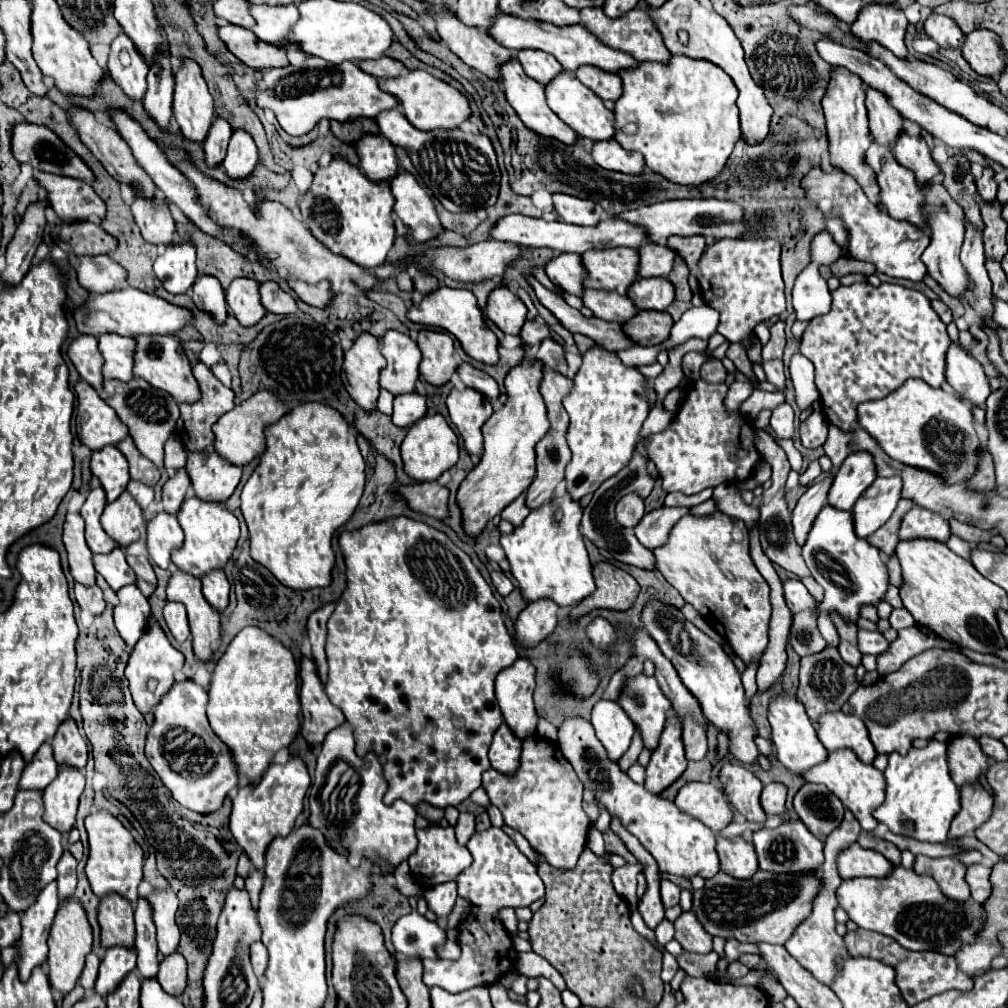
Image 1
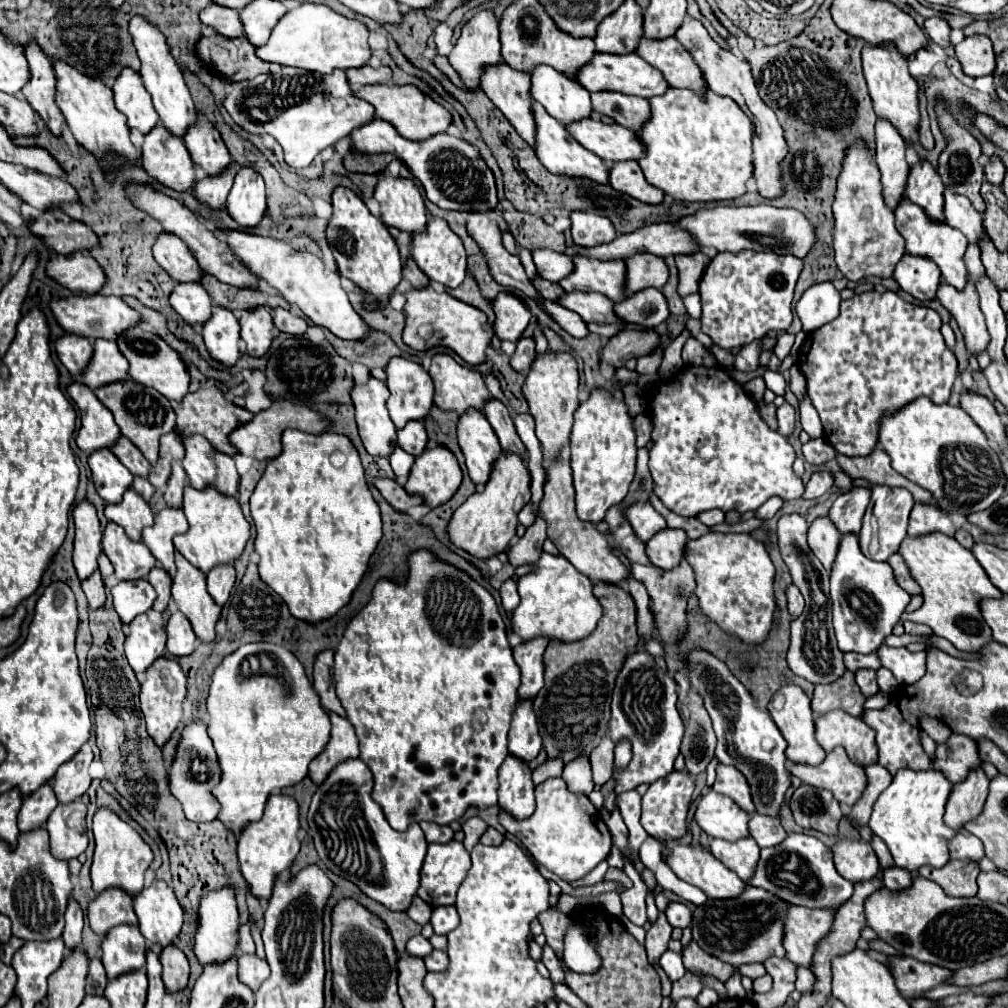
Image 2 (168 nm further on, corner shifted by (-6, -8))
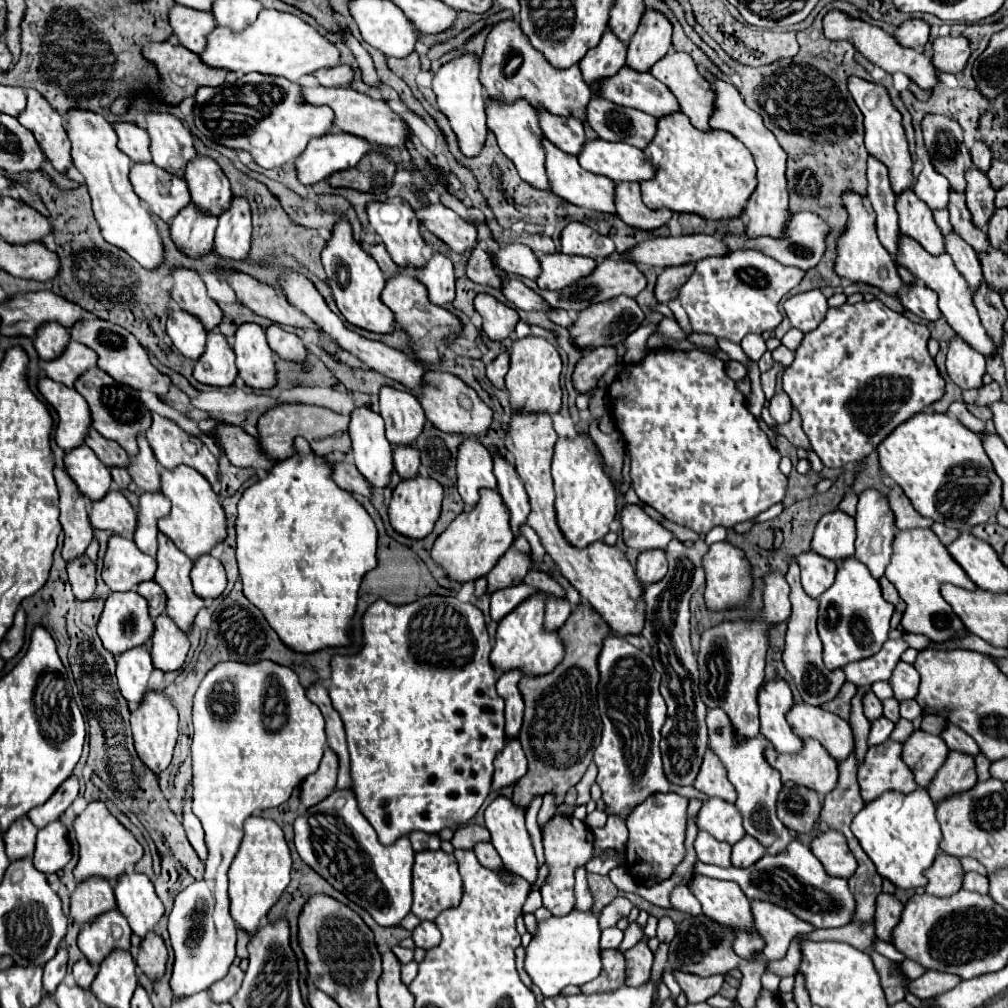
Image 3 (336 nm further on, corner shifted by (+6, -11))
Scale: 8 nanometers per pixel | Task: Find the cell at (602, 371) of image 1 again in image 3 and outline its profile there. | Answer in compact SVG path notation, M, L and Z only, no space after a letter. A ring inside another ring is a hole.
M577 433L577 437L559 437L553 455L553 479L555 479L555 511L559 527L565 539L575 547L585 547L599 541L609 531L609 523L617 513L615 487L609 475L603 471L601 453L591 441L589 433Z

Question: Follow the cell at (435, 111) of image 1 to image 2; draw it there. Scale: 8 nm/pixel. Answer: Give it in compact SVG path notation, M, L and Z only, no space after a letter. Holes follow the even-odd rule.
M383 84L361 86L353 90L353 96L369 102L375 108L375 118L393 124L395 130L409 140L425 140L429 136L441 134L451 124L451 114L415 86L383 86Z

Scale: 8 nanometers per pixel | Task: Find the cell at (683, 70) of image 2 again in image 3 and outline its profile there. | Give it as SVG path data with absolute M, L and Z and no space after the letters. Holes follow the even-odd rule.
M669 51L661 61L657 61L649 73L659 79L663 85L669 87L669 91L677 97L681 111L691 119L691 123L697 129L709 129L709 115L713 113L713 91L709 89L709 83L705 83L705 79L701 77L701 73L697 71L695 61L691 59L689 53L683 51Z

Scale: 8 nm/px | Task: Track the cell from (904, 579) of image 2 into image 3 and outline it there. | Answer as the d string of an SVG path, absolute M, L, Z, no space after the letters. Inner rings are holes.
M881 577L881 579L879 579L879 585L881 585L881 591L883 591L883 597L885 597L887 601L891 601L897 611L905 611L905 601L899 597L895 585L893 585L887 577Z

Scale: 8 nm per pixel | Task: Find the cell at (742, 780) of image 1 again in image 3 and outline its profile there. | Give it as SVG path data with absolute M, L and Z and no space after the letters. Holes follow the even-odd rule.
M711 751L705 753L701 771L695 779L695 787L709 797L719 797L729 803L735 803L735 799L737 799L733 785L725 777L725 767L717 761L715 753L711 753Z

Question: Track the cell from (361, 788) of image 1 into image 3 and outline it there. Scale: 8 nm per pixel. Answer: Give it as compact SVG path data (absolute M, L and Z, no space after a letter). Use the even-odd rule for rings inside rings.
M335 789L299 815L295 819L295 847L313 871L369 911L379 925L399 925L411 911L411 867L415 855L411 841L405 835L389 847L381 845L375 829L359 811L353 789Z

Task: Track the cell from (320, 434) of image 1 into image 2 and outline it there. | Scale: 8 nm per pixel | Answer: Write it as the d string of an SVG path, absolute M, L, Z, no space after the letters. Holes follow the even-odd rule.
M285 430L281 456L267 464L251 496L251 516L257 528L255 552L259 554L259 576L285 600L293 618L303 618L309 624L329 620L349 604L383 536L379 506L365 482L359 454L349 438L335 432L313 436L301 430Z

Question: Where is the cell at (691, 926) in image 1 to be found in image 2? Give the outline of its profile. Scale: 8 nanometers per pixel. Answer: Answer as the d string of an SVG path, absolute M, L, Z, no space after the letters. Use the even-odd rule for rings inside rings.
M691 942L685 950L683 950L683 964L685 970L691 974L699 974L699 976L713 976L721 982L727 982L731 978L731 974L735 974L735 968L713 958L711 954L703 952L695 942Z

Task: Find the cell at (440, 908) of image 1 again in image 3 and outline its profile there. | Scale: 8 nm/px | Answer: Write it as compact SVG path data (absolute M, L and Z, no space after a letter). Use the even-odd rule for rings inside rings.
M421 921L419 927L415 927L415 931L413 931L413 941L417 947L431 949L431 947L439 945L441 931L437 929L437 925L433 921Z

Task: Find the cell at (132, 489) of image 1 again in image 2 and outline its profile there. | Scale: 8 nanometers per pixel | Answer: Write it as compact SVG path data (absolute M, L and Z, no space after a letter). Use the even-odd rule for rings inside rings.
M135 476L131 488L133 488L139 496L143 496L145 500L149 500L149 498L153 496L153 492L155 492L155 488L149 484L149 480L147 480L147 478L141 478L141 476Z

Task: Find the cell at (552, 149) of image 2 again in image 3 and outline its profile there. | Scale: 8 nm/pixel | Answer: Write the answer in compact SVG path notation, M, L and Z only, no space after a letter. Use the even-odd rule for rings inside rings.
M543 137L541 141L543 141L543 151L545 151L545 171L547 171L547 177L549 177L551 191L555 195L559 195L561 199L565 199L569 203L581 205L585 209L593 209L593 211L601 211L601 213L617 213L613 209L615 183L609 181L609 177L601 177L601 175L595 175L595 173L589 173L589 171L581 169L575 155L561 151L547 137Z

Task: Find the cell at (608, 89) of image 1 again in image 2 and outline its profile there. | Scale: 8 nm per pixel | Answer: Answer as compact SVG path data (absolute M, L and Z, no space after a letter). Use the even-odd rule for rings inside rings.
M595 92L591 94L593 110L613 118L619 126L633 130L635 134L649 120L649 102L637 96L625 96L619 92Z

